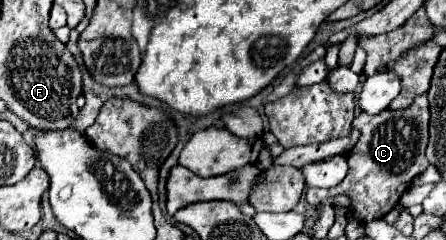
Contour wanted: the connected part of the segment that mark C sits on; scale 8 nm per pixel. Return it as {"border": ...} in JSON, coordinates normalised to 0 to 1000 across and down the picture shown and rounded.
{"border":[[[946,408],[924,442],[924,458],[857,458],[843,483],[821,483],[807,467],[789,525],[812,550],[798,608],[776,642],[780,658],[780,725],[776,742],[735,792],[691,792],[686,833],[700,858],[713,858],[726,825],[749,825],[758,808],[776,808],[789,825],[789,883],[776,883],[776,900],[803,900],[816,925],[848,917],[865,900],[897,833],[906,792],[919,775],[919,758],[946,725],[960,700],[960,667],[951,650],[955,600],[960,600],[960,417]]]}

